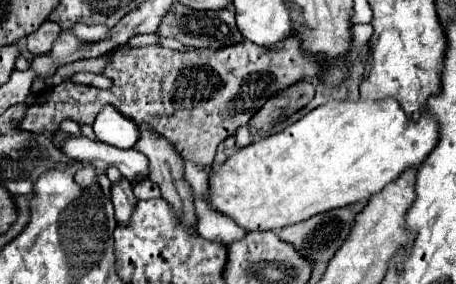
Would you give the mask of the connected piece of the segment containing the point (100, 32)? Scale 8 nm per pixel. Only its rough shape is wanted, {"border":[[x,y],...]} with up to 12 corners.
{"border":[[75,25],[73,33],[85,43],[109,37],[109,27]]}

